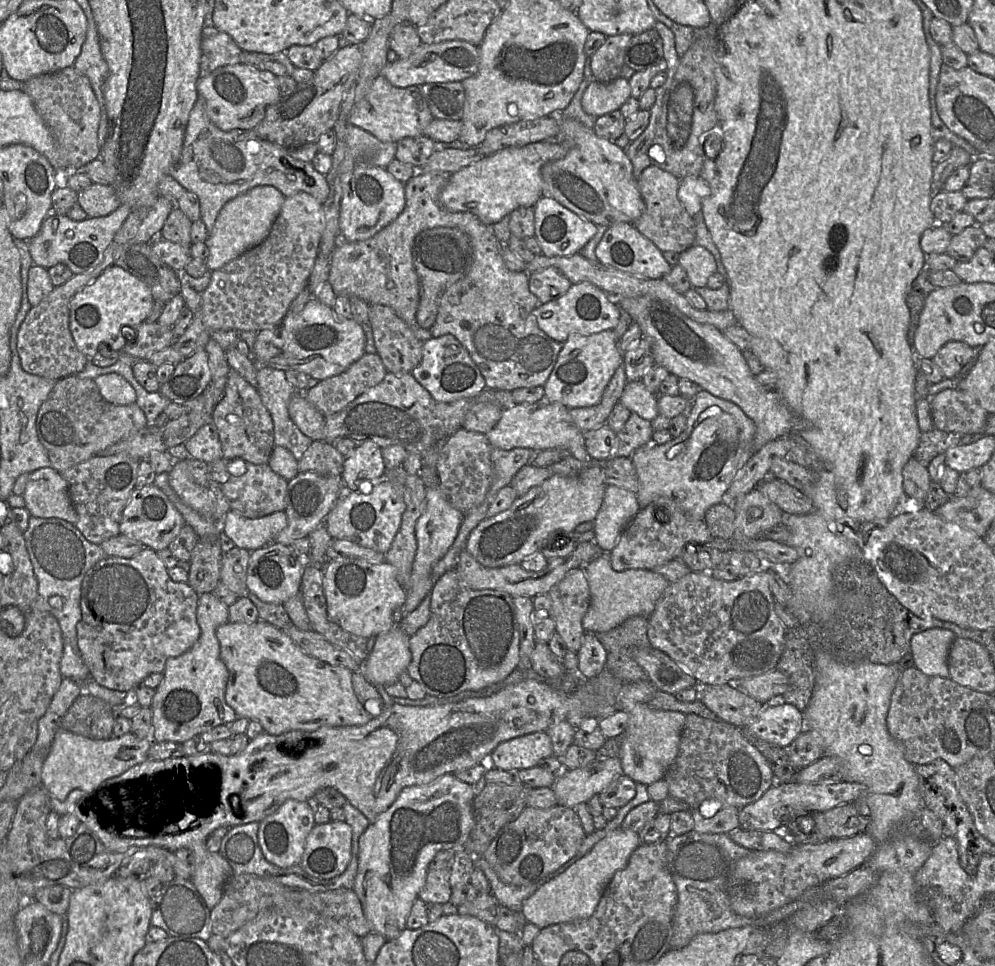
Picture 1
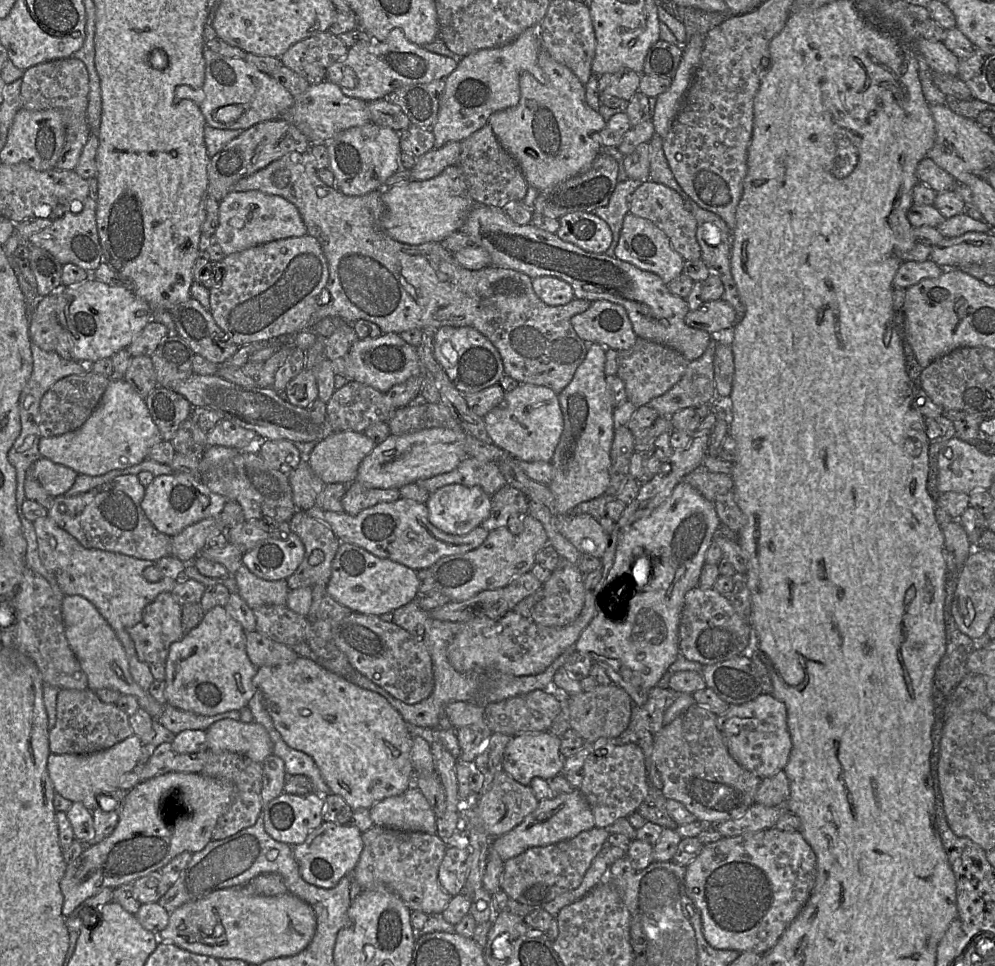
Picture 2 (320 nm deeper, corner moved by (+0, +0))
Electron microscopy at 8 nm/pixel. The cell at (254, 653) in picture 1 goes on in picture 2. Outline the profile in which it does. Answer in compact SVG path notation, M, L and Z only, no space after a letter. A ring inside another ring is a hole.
M299 657L294 662L285 665L258 667L253 678L253 684L262 693L264 707L283 740L291 748L305 752L313 758L331 793L343 797L352 810L359 808L370 809L374 804L385 798L402 794L412 785L414 768L410 753L413 745L413 736L401 714L380 694L355 685L344 677L325 669L315 661L305 657Z

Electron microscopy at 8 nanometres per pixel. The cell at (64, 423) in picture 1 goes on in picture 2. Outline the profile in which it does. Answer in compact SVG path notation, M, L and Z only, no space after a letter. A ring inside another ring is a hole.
M91 370L86 374L69 375L57 381L40 402L39 432L41 437L54 437L81 427L97 407L110 378Z

